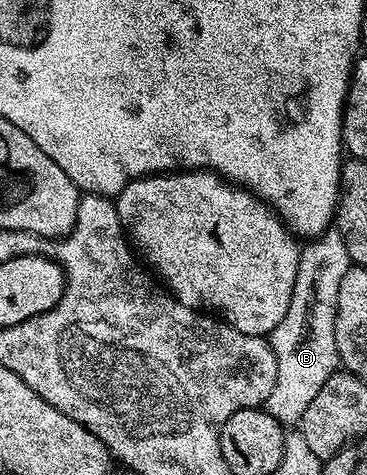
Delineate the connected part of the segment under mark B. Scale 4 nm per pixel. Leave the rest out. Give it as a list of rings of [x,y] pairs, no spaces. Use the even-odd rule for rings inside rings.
[[[335,228],[307,241],[299,251],[298,273],[292,286],[292,302],[288,302],[288,314],[284,314],[284,319],[268,337],[272,354],[276,356],[276,384],[264,407],[283,426],[294,426],[301,421],[304,410],[308,410],[321,386],[338,370],[334,322],[340,284],[351,267],[343,236]]]

